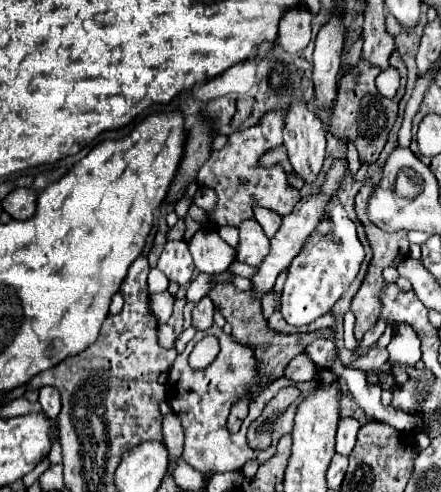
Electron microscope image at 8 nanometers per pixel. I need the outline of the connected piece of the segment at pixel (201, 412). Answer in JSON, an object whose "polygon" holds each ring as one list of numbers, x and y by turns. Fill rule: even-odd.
{"polygon":[[211,326,209,330,205,332,197,332,193,336,193,340,189,340,185,352,181,352,171,370,169,370,169,380,167,380,167,402,173,410,173,414,177,414,183,422,183,428,185,428,185,448,183,448,183,458,185,462,189,462,195,470,199,470,201,474,207,474,207,472,227,472,227,470,239,470,243,468,243,464,251,458,257,458,257,460,267,460,271,458,271,452,275,450,265,450,265,452,255,452,253,448,247,446,247,440,245,440,245,434,251,426,253,420,259,418,261,410,265,408,265,404,281,390,281,388,287,388,287,386,297,386,301,390,303,396,307,396,315,382,291,382,287,378,279,378,275,380,273,384,269,384,269,388,261,390,255,394,251,406,249,406,249,416,247,420,243,422,243,432,237,432,237,434,229,434,227,432,227,416,229,416,229,410,233,406,233,402,245,394,245,388,255,392,255,388,259,388,259,378,257,378,257,364,255,364,255,358,251,354,251,350,243,344,237,344,233,340,233,336,227,336,223,334,221,328,217,326],[205,334,213,334,219,342,221,342,221,352,217,354,217,358,205,368,205,370,193,370,189,368,187,364,187,356,189,352,193,350,193,346,199,342,199,336,205,336],[189,398,193,400,193,408,189,408],[195,402,197,402,197,408,195,408]]}

